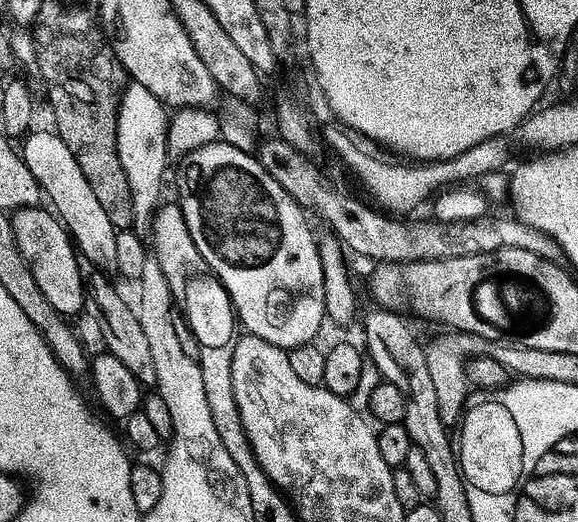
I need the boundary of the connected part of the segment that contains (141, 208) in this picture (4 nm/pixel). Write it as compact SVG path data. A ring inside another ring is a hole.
M132 82L122 94L119 109L119 156L129 177L133 193L133 209L136 220L150 220L158 212L163 199L163 178L167 175L169 156L167 135L169 124L168 108L145 85Z

